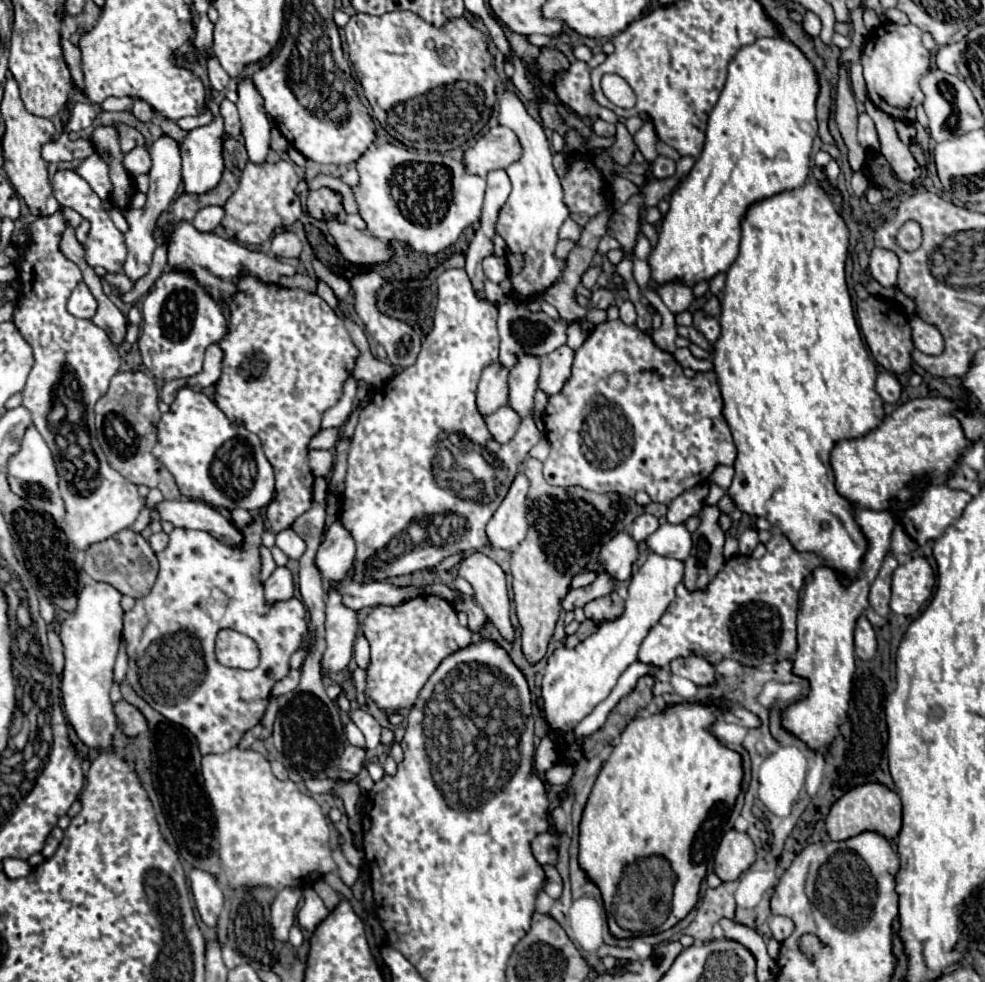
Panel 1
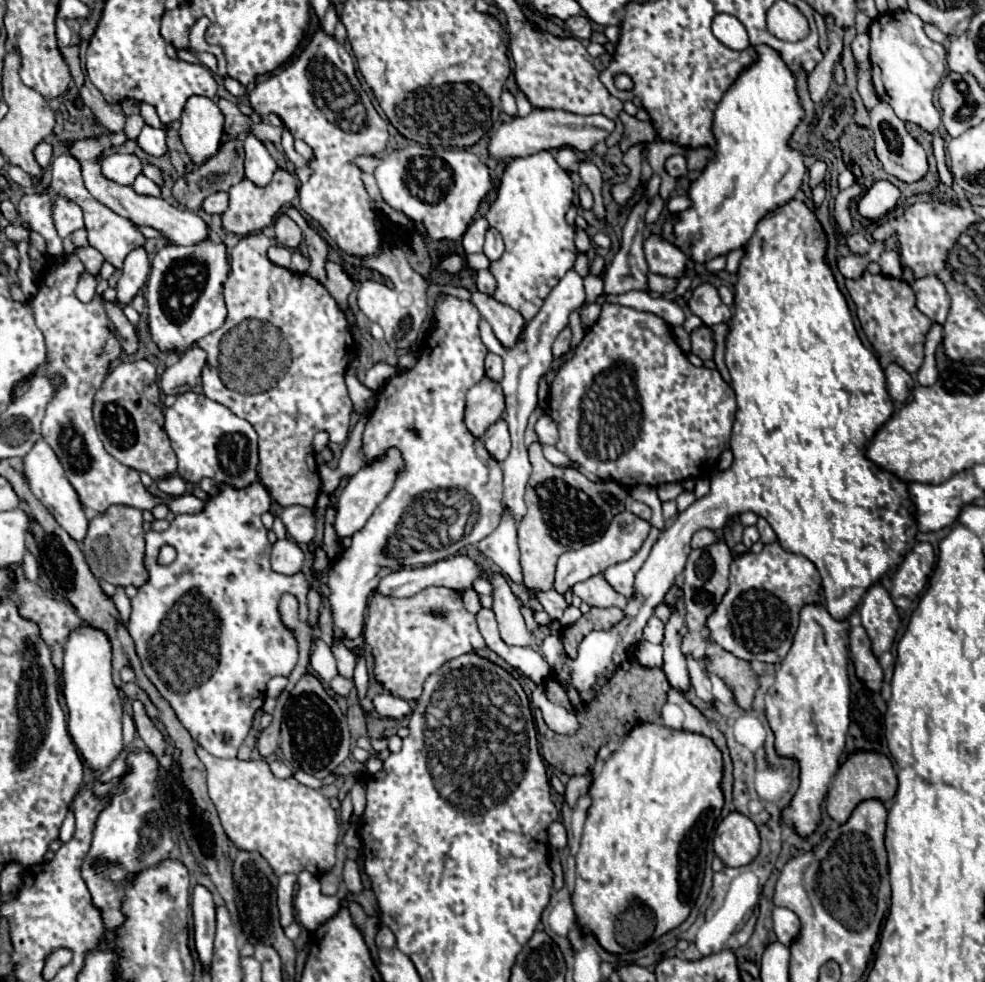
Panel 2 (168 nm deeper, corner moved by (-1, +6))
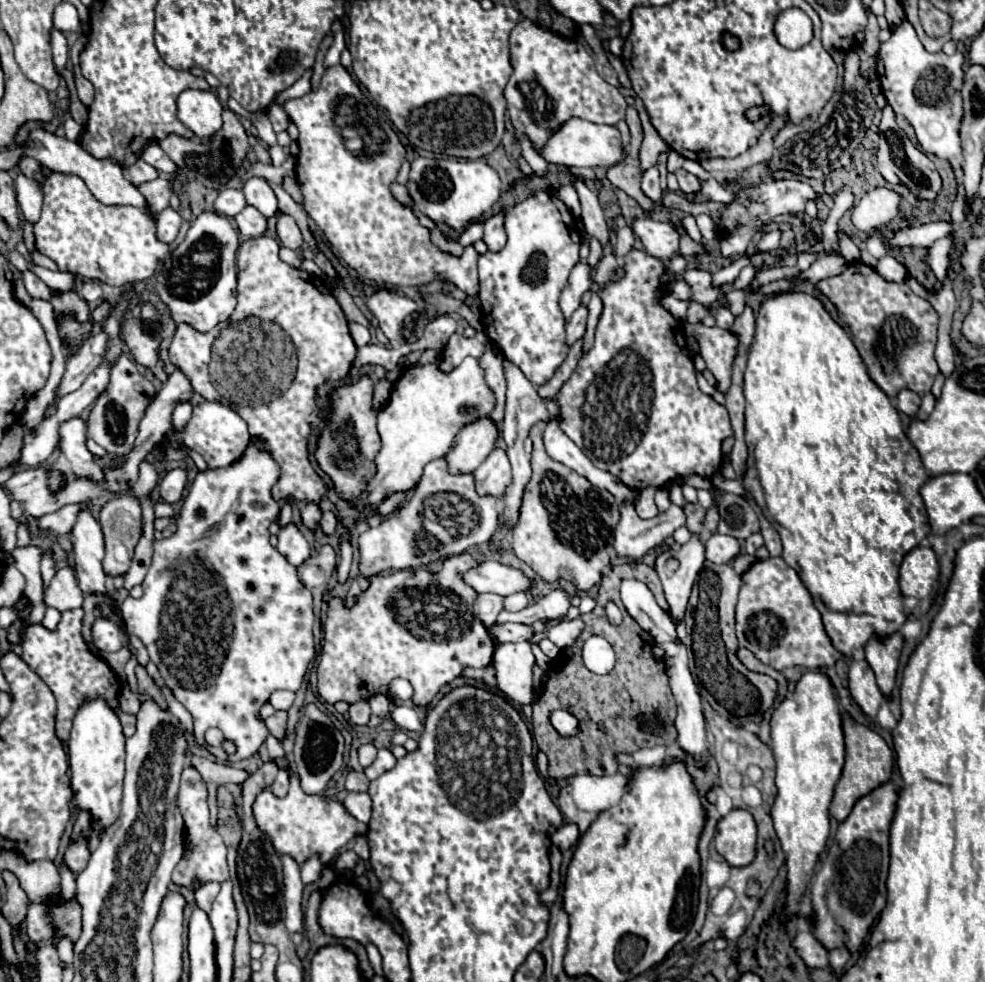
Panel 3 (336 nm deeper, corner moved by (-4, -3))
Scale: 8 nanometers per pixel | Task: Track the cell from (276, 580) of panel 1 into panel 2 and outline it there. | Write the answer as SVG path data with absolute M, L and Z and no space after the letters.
M289 538L285 540L277 540L273 544L273 552L271 552L271 568L275 572L281 574L295 574L301 570L305 562L305 554L301 550L301 546Z

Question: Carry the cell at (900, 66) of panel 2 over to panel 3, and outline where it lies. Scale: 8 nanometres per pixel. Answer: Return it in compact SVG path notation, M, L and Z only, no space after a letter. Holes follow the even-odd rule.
M902 21L900 25L892 27L892 37L880 45L880 51L878 51L878 79L880 79L880 87L882 87L882 93L888 101L888 105L894 109L896 115L904 115L908 119L908 123L914 127L916 131L916 137L922 145L924 151L928 153L934 153L942 159L948 159L952 163L954 169L962 167L962 149L960 149L960 137L958 137L958 127L960 127L960 121L962 121L962 103L960 103L960 85L962 85L962 77L964 77L964 67L966 59L962 53L954 53L954 55L946 55L942 51L938 53L928 53L914 27L908 23L908 21ZM938 67L942 67L946 71L946 81L944 85L938 81L938 75L932 75Z

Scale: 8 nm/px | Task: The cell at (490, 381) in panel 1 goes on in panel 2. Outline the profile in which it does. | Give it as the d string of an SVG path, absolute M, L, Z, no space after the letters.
M487 376L467 392L465 400L465 426L473 438L481 438L489 426L503 416L503 390L501 384Z

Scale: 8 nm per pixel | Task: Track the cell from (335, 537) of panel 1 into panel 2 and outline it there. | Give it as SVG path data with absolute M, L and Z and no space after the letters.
M389 448L383 456L365 464L355 476L349 478L347 486L343 488L341 496L337 498L335 530L337 530L339 538L353 536L357 530L361 530L365 526L365 522L369 520L373 510L379 506L379 502L383 502L383 498L391 492L391 488L393 488L397 476L403 472L403 468L405 468L405 462L403 462L403 456L401 456L399 448Z

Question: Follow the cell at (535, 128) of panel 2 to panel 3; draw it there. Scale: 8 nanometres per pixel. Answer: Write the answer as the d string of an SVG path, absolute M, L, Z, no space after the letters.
M570 119L548 137L540 155L548 163L566 167L612 167L622 157L620 131L612 125L596 125L584 119Z

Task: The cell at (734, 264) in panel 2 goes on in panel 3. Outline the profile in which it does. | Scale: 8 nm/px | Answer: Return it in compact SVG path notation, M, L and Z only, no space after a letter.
M770 231L770 233L766 233L766 235L760 239L760 243L756 245L754 253L778 251L778 243L780 243L780 231Z

